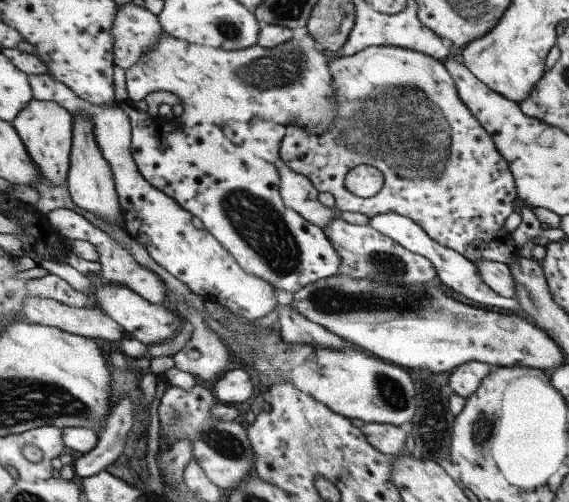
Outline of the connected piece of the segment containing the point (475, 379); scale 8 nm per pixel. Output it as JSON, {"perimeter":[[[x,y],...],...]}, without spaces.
{"perimeter":[[[482,362],[463,364],[451,373],[450,387],[454,389],[454,393],[464,398],[474,396],[493,368],[493,365]]]}

